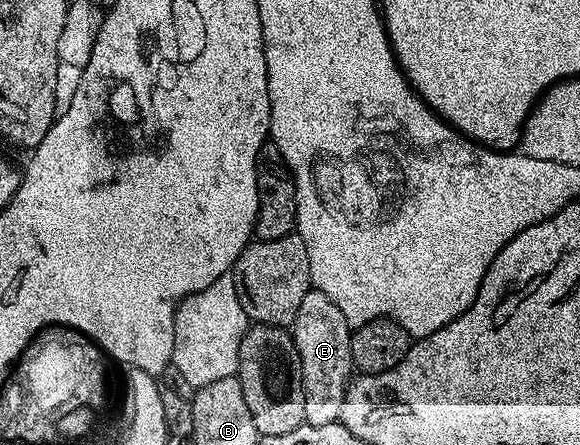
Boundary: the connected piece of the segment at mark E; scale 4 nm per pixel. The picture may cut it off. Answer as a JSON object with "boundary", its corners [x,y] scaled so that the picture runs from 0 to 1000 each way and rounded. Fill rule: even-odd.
{"boundary":[[[538,645],[526,663],[526,672],[519,672],[519,690],[512,690],[512,708],[505,717],[502,733],[498,733],[498,746],[503,762],[509,764],[512,798],[519,807],[528,953],[552,955],[553,951],[574,951],[584,944],[588,906],[595,897],[595,879],[598,876],[598,858],[609,845],[605,816],[607,733],[598,728],[595,708],[588,708],[581,681],[574,681],[574,672],[567,672],[567,663],[560,663],[550,649]]]}

